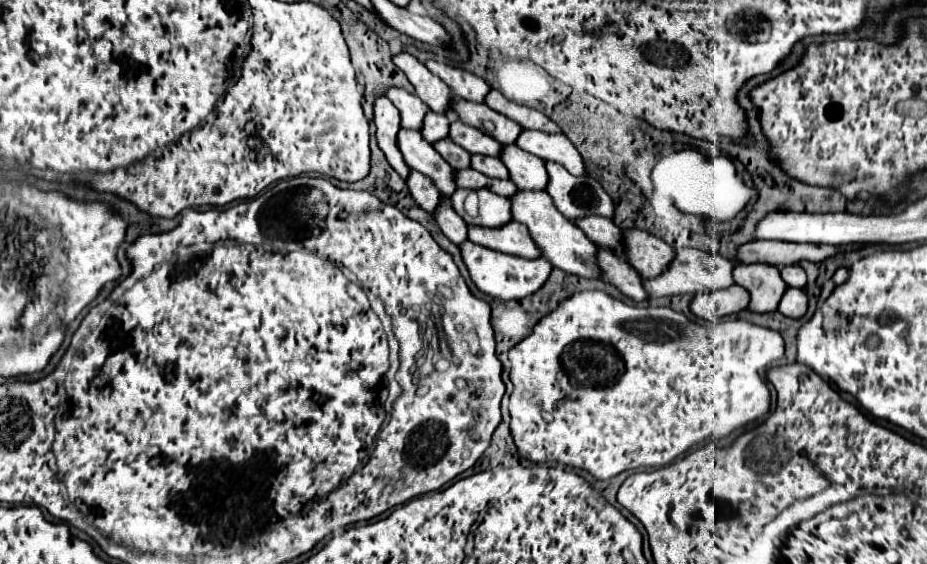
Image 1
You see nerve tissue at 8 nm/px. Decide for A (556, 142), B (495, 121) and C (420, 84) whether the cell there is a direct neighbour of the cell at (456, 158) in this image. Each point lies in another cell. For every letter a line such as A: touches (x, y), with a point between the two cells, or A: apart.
A: apart
B: apart
C: apart

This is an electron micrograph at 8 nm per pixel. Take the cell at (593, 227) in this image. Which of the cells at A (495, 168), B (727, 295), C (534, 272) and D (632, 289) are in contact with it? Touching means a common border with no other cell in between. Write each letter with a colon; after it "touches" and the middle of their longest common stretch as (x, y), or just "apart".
A: apart
B: apart
C: apart
D: touches (607, 248)

